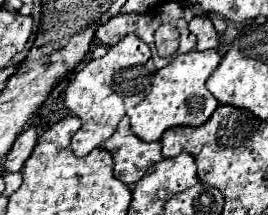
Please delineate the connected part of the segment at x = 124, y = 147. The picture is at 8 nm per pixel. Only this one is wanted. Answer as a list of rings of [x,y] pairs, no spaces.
[[[129,118],[119,122],[117,132],[103,144],[115,160],[115,176],[123,184],[135,184],[157,162],[163,160],[159,142],[143,142],[131,132]]]

